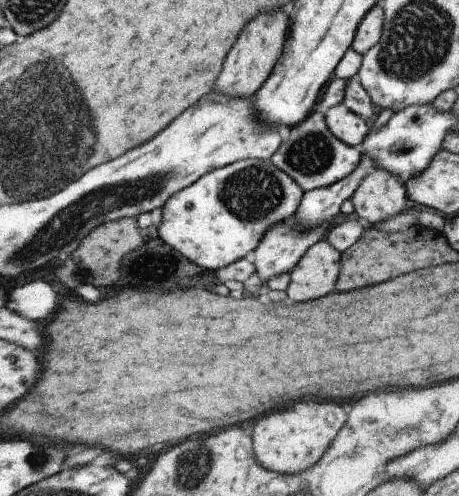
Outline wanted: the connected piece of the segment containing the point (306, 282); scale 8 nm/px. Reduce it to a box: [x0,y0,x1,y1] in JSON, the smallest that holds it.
[288,240,340,301]

